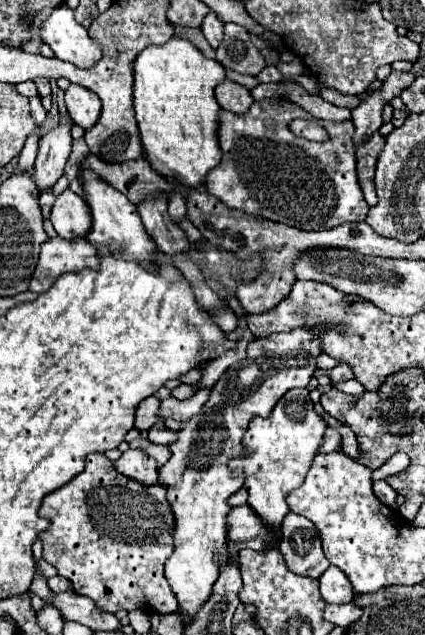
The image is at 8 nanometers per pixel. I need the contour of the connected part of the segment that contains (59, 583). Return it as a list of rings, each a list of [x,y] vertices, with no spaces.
[[[50,577],[48,579],[48,587],[50,587],[50,591],[54,591],[54,593],[64,593],[64,591],[72,591],[72,583],[68,581],[68,579],[64,579],[64,577]]]

